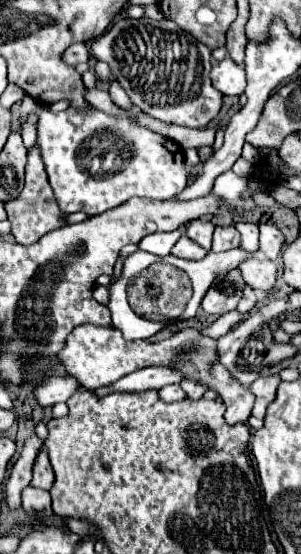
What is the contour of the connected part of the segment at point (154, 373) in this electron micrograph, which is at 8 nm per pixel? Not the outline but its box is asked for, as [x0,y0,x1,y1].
[92,366,182,396]

